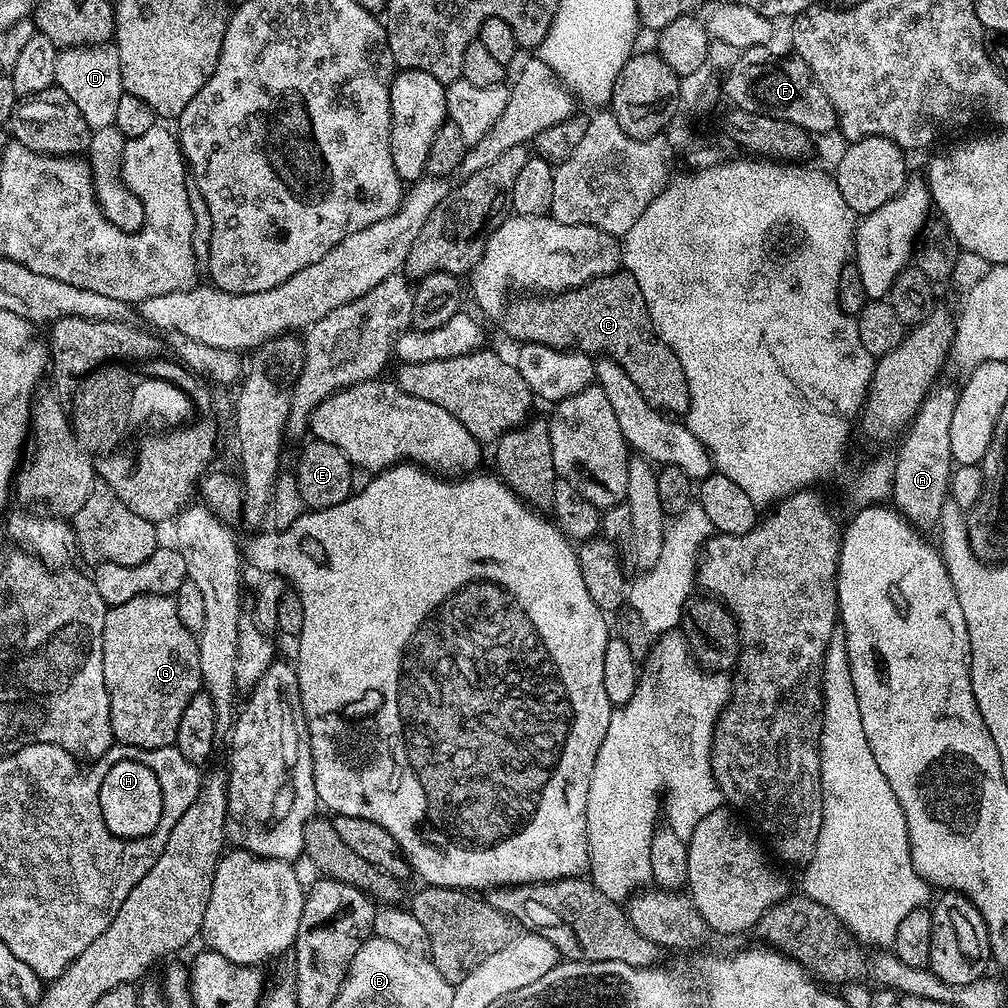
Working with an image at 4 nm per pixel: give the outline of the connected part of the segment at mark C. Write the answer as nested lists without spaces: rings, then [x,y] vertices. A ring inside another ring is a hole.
[[[617,270],[609,276],[597,276],[575,290],[520,299],[524,300],[507,309],[508,317],[504,320],[505,330],[516,342],[603,354],[630,374],[634,386],[642,390],[642,398],[646,398],[651,408],[659,408],[664,414],[687,413],[690,386],[686,382],[686,370],[682,370],[682,362],[678,362],[674,350],[656,333],[646,298],[642,298],[638,282],[628,272]]]

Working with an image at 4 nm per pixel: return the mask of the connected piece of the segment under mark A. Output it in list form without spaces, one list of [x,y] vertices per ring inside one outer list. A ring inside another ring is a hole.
[[[933,387],[920,404],[916,417],[899,441],[900,449],[892,464],[891,503],[905,520],[921,529],[935,529],[939,525],[940,514],[949,499],[954,469],[954,421],[958,416],[958,392],[955,387],[940,387]]]

